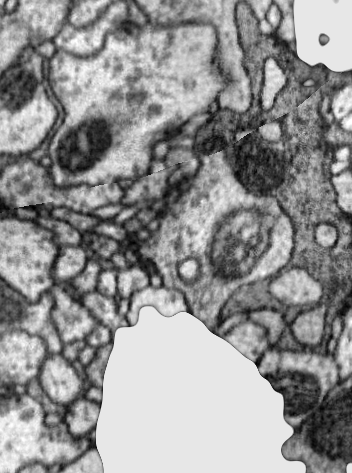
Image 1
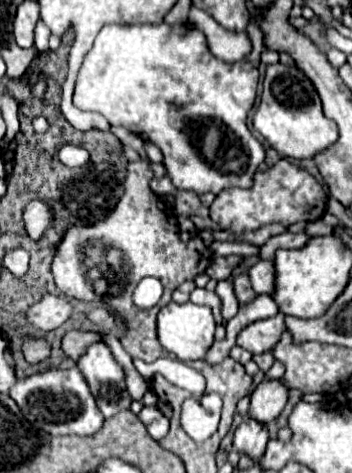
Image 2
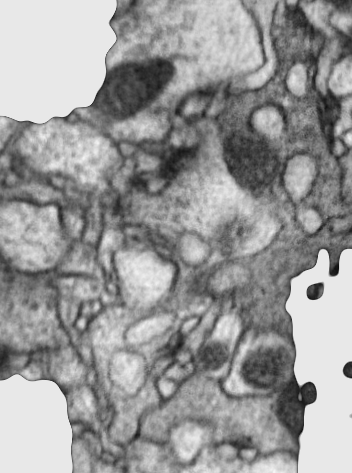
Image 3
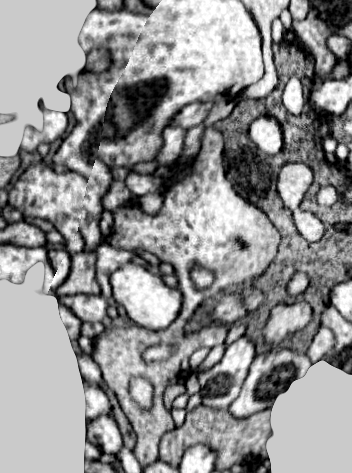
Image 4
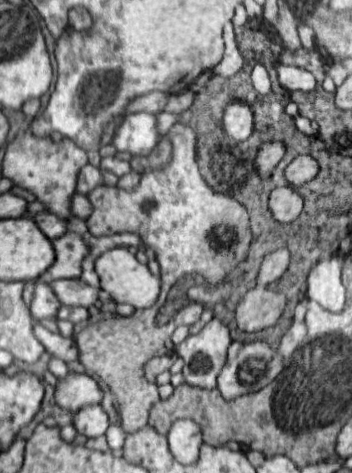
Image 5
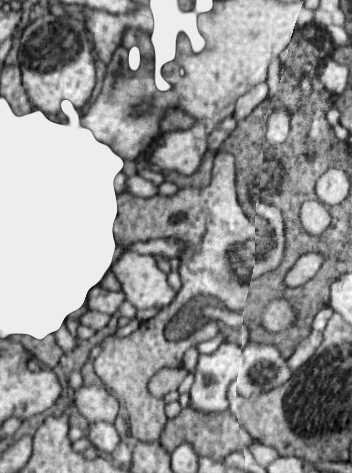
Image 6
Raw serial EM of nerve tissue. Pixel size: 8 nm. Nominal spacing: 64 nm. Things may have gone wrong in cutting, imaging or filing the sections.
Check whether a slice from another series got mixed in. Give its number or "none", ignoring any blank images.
none

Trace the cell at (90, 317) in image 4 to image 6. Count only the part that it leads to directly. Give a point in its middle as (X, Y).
(99, 300)

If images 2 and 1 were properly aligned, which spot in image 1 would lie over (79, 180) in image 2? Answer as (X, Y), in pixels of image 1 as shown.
(265, 158)

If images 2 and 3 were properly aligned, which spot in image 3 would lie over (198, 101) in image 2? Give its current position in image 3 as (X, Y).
(141, 54)

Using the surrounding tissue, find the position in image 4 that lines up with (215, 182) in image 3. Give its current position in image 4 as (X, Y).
(211, 191)

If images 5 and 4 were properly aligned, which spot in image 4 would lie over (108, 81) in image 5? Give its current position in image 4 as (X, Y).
(142, 96)

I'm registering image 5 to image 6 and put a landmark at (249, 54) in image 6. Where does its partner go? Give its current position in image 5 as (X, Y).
(199, 26)

